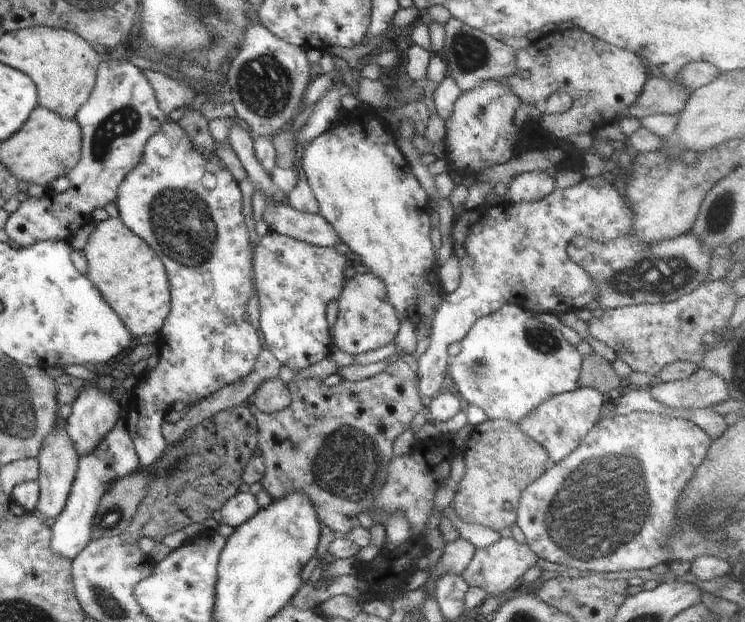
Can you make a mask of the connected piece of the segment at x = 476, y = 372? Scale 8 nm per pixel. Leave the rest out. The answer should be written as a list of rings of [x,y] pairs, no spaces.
[[[504,305],[500,310],[479,318],[460,344],[460,352],[448,359],[448,383],[466,404],[480,407],[488,419],[518,423],[547,398],[578,388],[583,356],[564,338],[560,329],[538,321],[533,313],[521,306]]]

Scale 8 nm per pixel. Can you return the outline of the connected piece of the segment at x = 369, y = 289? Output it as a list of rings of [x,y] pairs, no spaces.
[[[370,271],[364,274],[356,273],[346,281],[337,301],[339,311],[331,334],[336,348],[348,354],[359,355],[366,351],[386,348],[395,342],[400,320],[393,304],[387,299],[383,280],[375,274]]]

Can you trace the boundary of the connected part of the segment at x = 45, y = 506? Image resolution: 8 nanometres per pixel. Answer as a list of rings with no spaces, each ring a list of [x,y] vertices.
[[[58,418],[58,424],[53,426],[47,437],[44,437],[36,458],[39,464],[37,481],[39,482],[40,498],[35,509],[48,518],[56,518],[65,509],[78,466],[79,452],[76,450],[74,441],[69,437],[65,424],[64,420]]]

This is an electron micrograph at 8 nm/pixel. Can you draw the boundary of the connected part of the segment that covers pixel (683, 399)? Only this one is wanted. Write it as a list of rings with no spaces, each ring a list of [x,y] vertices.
[[[702,368],[686,380],[655,381],[649,389],[654,400],[674,410],[710,407],[729,398],[724,380],[716,373]]]

